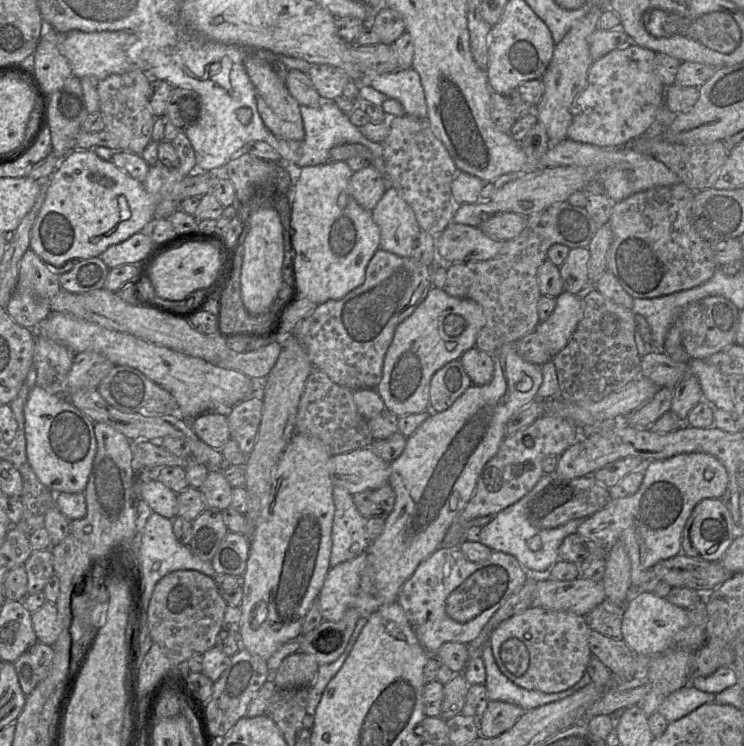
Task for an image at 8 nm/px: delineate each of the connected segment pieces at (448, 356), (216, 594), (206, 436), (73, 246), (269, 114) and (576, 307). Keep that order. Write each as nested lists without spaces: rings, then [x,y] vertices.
[[[432,286],[419,306],[397,326],[385,354],[382,377],[375,388],[385,409],[397,417],[427,411],[433,374],[475,347],[484,323],[480,304],[470,299],[452,297],[443,289]]]
[[[177,570],[160,579],[153,591],[147,610],[148,628],[153,643],[158,644],[174,669],[185,669],[185,663],[195,655],[202,655],[216,644],[218,633],[222,630],[227,603],[218,590],[213,577],[195,570]]]
[[[206,412],[190,423],[197,437],[216,450],[221,450],[231,439],[228,417],[225,413]]]
[[[72,150],[60,160],[57,168],[49,178],[49,184],[44,203],[31,229],[30,249],[35,252],[50,268],[55,270],[58,275],[71,269],[80,260],[92,257],[99,257],[108,247],[121,243],[141,230],[156,217],[155,197],[148,193],[143,186],[143,182],[129,176],[119,169],[111,161],[100,158],[93,150]]]
[[[246,56],[245,70],[254,86],[258,112],[265,126],[278,138],[301,141],[305,137],[300,104],[289,93],[285,83],[275,73],[270,63],[253,56]]]
[[[564,290],[556,297],[556,306],[551,315],[535,328],[539,339],[548,346],[551,356],[567,345],[582,314],[582,295]]]

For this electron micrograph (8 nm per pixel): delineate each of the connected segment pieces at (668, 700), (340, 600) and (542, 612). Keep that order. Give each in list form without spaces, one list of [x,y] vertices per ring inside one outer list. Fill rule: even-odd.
[[[688,684],[667,696],[660,704],[658,712],[668,723],[671,723],[690,714],[704,704],[714,702],[715,695],[700,691]]]
[[[515,343],[504,344],[500,349],[497,350],[496,353],[490,355],[492,356],[494,362],[494,373],[492,380],[488,384],[482,386],[472,384],[448,409],[440,413],[431,413],[430,416],[415,430],[415,432],[407,437],[406,445],[401,455],[389,463],[390,475],[388,483],[393,488],[396,496],[394,508],[392,512],[385,518],[385,525],[382,533],[378,538],[371,542],[369,547],[363,553],[329,569],[322,589],[317,597],[323,620],[339,620],[343,614],[351,608],[358,610],[361,613],[361,617],[369,617],[369,615],[376,611],[379,607],[396,601],[404,582],[414,573],[418,565],[424,559],[430,556],[441,546],[443,538],[452,521],[462,511],[475,492],[478,477],[481,474],[483,467],[496,454],[502,440],[505,438],[505,429],[508,421],[518,410],[528,406],[537,397],[537,391],[542,383],[542,366],[522,359],[518,355],[515,346]]]
[[[537,606],[501,622],[490,634],[488,644],[500,671],[514,684],[527,690],[558,693],[575,685],[586,672],[592,656],[589,649],[590,627],[585,616],[569,611],[550,611]]]

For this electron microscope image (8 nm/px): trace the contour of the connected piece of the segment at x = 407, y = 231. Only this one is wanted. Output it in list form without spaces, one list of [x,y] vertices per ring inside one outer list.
[[[388,188],[371,213],[380,231],[380,248],[399,257],[412,257],[421,229],[413,209],[398,191]]]

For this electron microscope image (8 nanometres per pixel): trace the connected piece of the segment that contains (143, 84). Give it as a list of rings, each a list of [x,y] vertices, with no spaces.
[[[139,68],[123,74],[112,74],[97,82],[97,91],[105,129],[118,137],[120,149],[141,155],[152,141],[156,117],[150,99],[151,77]]]

